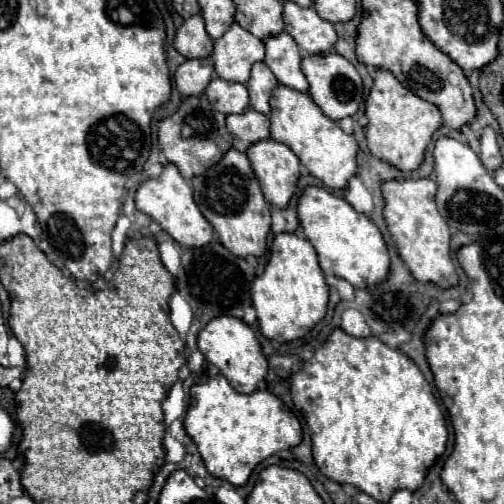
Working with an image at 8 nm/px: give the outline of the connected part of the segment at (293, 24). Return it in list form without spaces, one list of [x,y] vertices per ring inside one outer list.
[[[295,3],[283,5],[285,31],[295,39],[303,55],[327,53],[337,41],[333,25],[321,19],[311,7],[299,7]]]

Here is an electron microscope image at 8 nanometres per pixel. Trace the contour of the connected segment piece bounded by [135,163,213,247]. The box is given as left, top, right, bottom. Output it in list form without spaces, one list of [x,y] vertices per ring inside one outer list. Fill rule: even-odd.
[[[173,163],[163,165],[163,171],[159,177],[145,179],[139,185],[139,189],[135,193],[135,205],[139,211],[149,215],[153,221],[157,221],[161,225],[161,229],[167,231],[177,243],[181,243],[185,247],[207,245],[213,239],[213,227],[209,225],[209,221],[201,215],[199,207],[195,205],[191,185],[179,175],[179,169]]]

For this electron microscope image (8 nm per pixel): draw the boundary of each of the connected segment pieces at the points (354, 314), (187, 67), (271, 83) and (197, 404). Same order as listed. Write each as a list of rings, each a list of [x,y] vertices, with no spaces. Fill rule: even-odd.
[[[345,309],[341,313],[341,329],[353,337],[371,335],[371,331],[367,329],[367,323],[363,321],[363,315],[357,309]]]
[[[187,59],[185,63],[181,63],[175,71],[175,85],[179,89],[181,95],[203,95],[207,83],[213,77],[213,69],[211,69],[211,59]]]
[[[255,63],[251,67],[247,91],[249,91],[249,103],[255,111],[265,115],[269,113],[269,95],[271,95],[271,89],[275,89],[275,85],[279,85],[279,81],[275,79],[275,75],[269,71],[265,63]]]
[[[205,375],[191,387],[191,405],[185,415],[185,431],[197,445],[207,471],[231,485],[245,485],[251,471],[281,449],[301,443],[299,419],[283,407],[283,401],[265,389],[249,395],[237,393],[223,375]]]

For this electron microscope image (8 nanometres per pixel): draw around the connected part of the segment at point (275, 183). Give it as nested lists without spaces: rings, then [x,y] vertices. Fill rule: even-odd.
[[[263,139],[247,149],[247,157],[265,199],[275,207],[287,207],[301,177],[297,155],[275,139]]]

